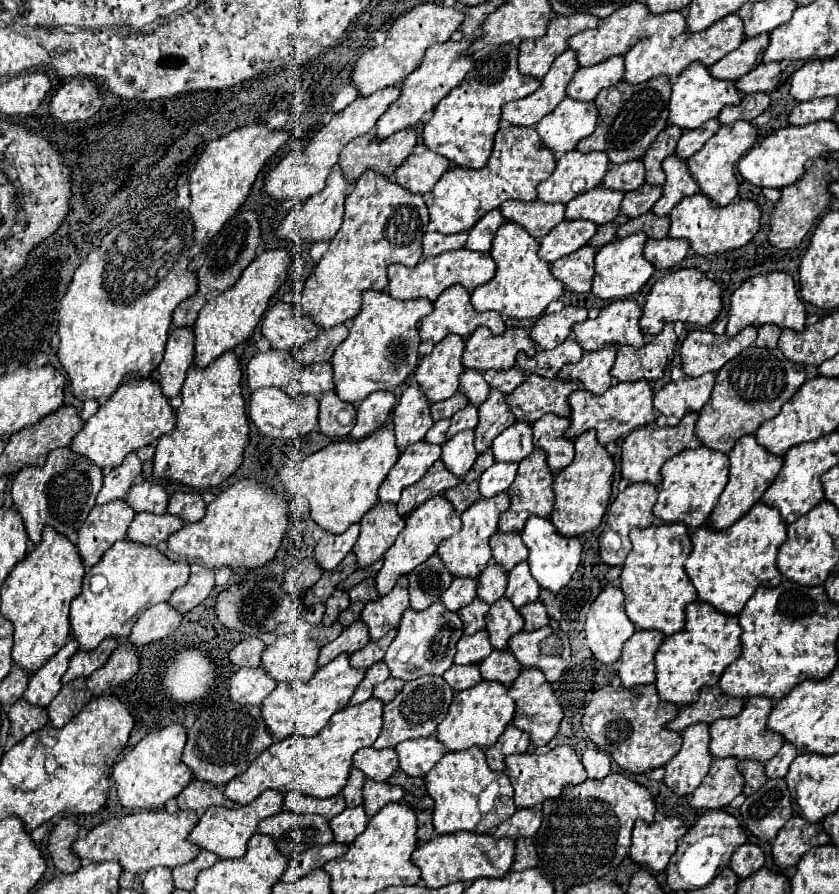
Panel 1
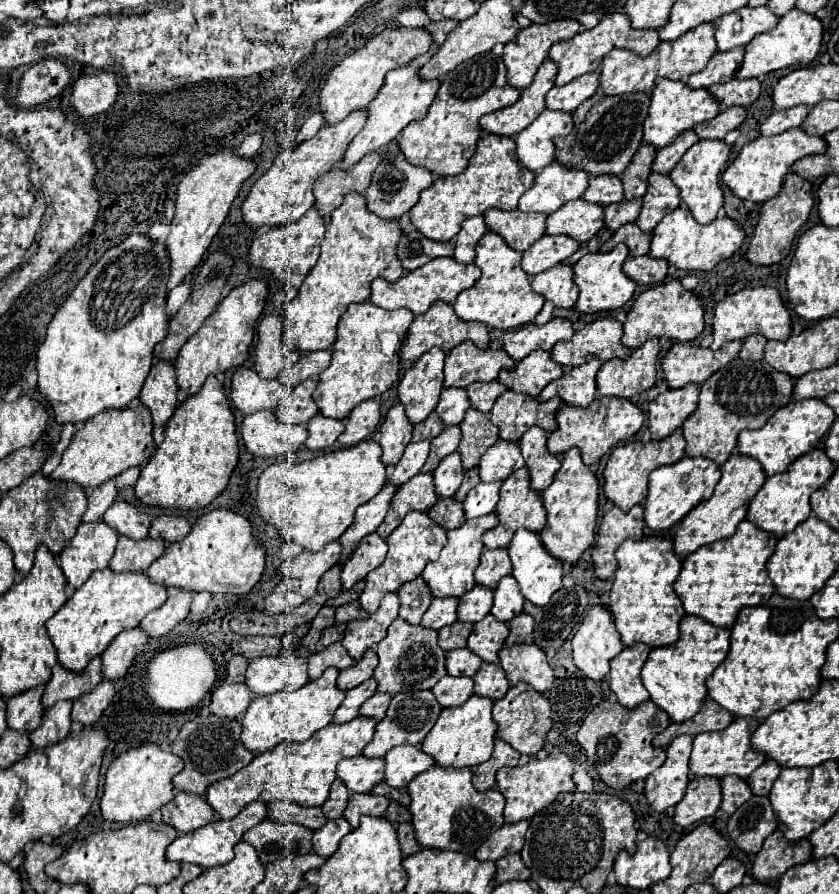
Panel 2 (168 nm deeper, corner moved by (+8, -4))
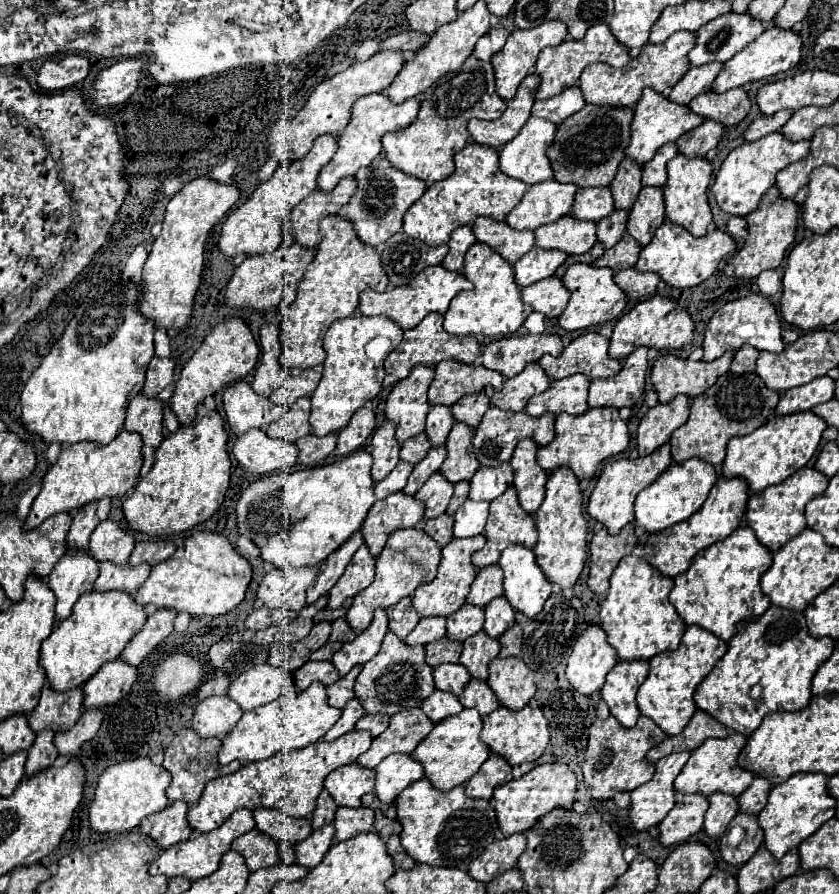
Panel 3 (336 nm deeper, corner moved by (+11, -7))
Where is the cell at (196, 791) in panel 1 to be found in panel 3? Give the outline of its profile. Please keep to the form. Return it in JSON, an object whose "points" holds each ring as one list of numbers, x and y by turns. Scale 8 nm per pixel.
{"points":[[177,800,171,806,167,806,165,810,149,816,149,822,153,824,149,836,153,840,157,840,163,850,187,840,193,834,191,826,187,822,187,808,189,806,185,802]]}

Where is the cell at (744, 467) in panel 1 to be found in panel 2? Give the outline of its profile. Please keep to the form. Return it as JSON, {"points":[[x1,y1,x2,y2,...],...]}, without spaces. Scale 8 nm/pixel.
{"points":[[738,453,730,455,730,459,720,467,720,473,722,473,722,477,720,477,712,497,704,499,698,507,694,507,694,511,690,511,690,515,686,515,686,519,682,519,682,523,678,523,678,527,672,535,674,553,678,555,680,561,684,561,690,553,694,553,702,545,710,545,714,541,734,535,738,523,746,519,752,497,758,493,758,489,766,481,766,473,762,471,760,463,754,461,752,457,738,455]]}

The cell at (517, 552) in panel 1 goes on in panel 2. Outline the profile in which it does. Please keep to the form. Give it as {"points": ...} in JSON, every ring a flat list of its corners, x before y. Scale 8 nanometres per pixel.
{"points":[[486,549,480,557,480,565,474,573,476,583,494,589,502,577,510,575,508,549]]}

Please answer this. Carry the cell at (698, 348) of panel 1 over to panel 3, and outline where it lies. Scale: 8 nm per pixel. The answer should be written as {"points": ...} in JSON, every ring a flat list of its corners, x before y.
{"points":[[725,352,721,358,713,362,689,360,675,354,663,354,651,370,651,382,655,392,659,394,659,402,669,402,677,394,699,396,715,380,725,374,731,366,733,352]]}

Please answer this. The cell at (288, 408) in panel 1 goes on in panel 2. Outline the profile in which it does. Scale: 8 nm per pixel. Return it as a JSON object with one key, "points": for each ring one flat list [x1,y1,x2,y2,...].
{"points":[[270,411,246,415,240,433,248,453,256,457,278,457,296,453,308,439,306,425,280,423]]}

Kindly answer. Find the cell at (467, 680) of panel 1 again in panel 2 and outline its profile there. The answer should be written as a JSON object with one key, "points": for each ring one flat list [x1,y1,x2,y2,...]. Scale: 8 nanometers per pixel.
{"points":[[442,677,432,689,438,703,442,707,458,707,466,697,472,695,472,679,470,677]]}

